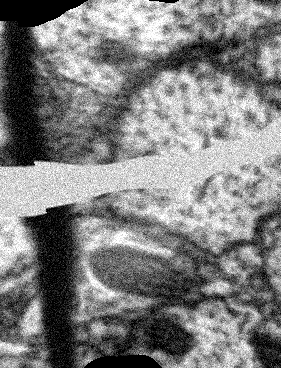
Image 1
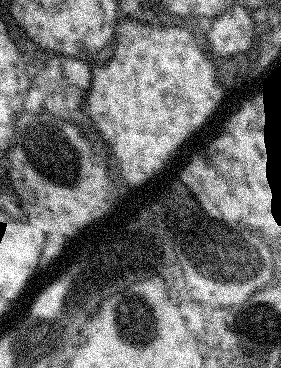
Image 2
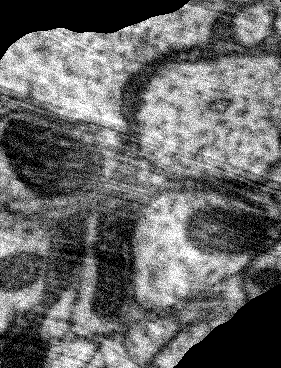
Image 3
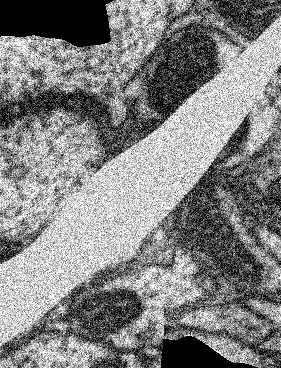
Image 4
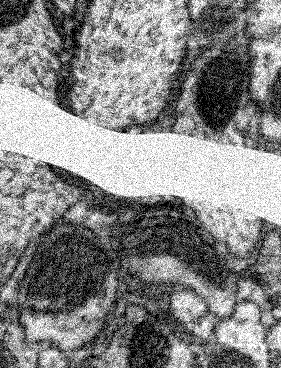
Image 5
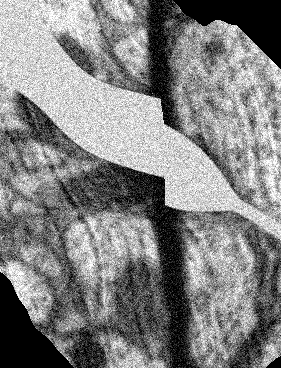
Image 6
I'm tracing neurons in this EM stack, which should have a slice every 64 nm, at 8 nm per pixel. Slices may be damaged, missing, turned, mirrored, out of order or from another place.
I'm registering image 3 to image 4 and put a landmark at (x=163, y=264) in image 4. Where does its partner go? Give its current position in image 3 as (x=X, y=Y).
(x=154, y=200)

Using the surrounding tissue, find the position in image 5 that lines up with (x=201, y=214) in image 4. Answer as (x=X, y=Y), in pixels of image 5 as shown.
(x=164, y=236)

